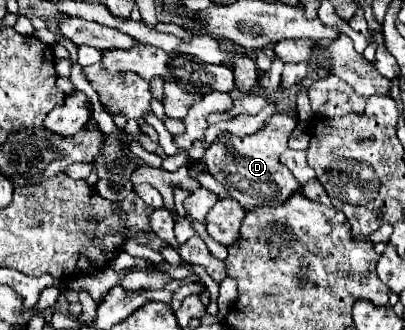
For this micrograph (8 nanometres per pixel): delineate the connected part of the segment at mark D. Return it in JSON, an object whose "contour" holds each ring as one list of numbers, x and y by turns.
{"contour":[[274,114,268,124,264,124,256,134,246,138,236,138,234,134,230,134,230,144,222,144,222,140,216,140,206,150,204,158,208,162,210,174,222,186,226,186,226,190,242,204,244,210,252,210,258,206,280,206,292,194,302,190,294,174,280,162,280,154,288,148,286,142,294,126,296,118,292,114]]}

